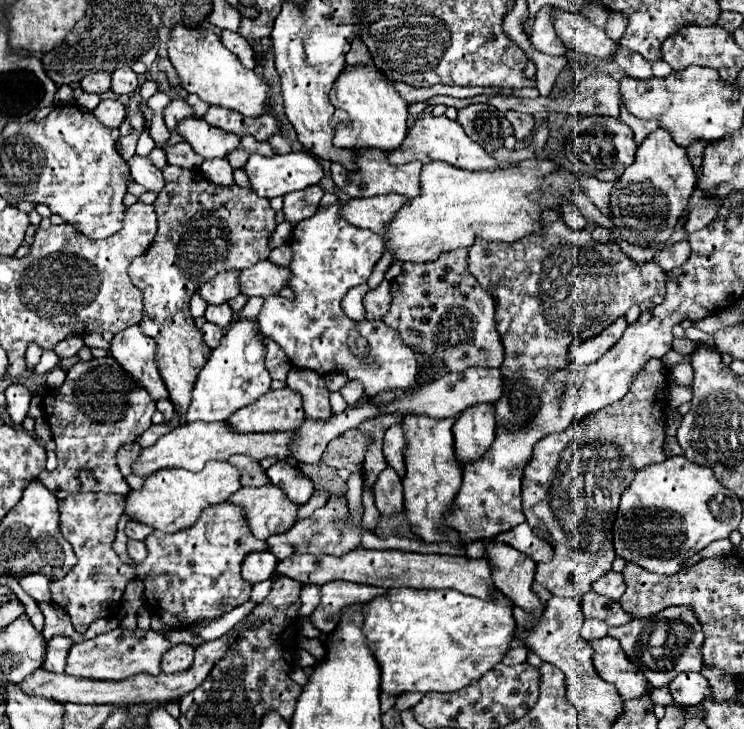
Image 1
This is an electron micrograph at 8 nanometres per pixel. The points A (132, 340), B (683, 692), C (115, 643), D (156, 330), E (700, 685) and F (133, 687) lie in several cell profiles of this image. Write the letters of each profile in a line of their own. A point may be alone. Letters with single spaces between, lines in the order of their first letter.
A
B E
C
D
F

